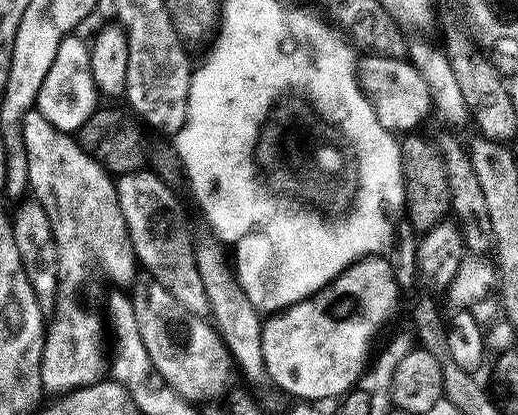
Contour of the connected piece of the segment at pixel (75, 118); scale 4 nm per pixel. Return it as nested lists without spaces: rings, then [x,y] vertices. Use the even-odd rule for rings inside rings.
[[[78,34],[66,35],[56,49],[52,66],[49,67],[48,74],[44,77],[44,84],[40,88],[36,111],[61,132],[77,133],[78,128],[84,126],[84,122],[88,122],[88,118],[92,118],[92,114],[97,112],[100,107],[100,101],[98,101],[100,100],[100,93],[94,82],[92,66],[90,65],[90,49],[91,45],[87,41],[82,41]]]

